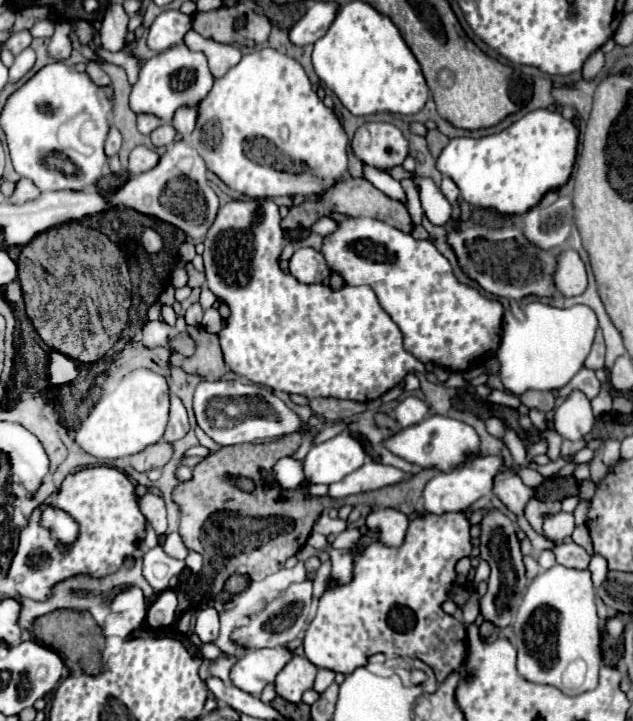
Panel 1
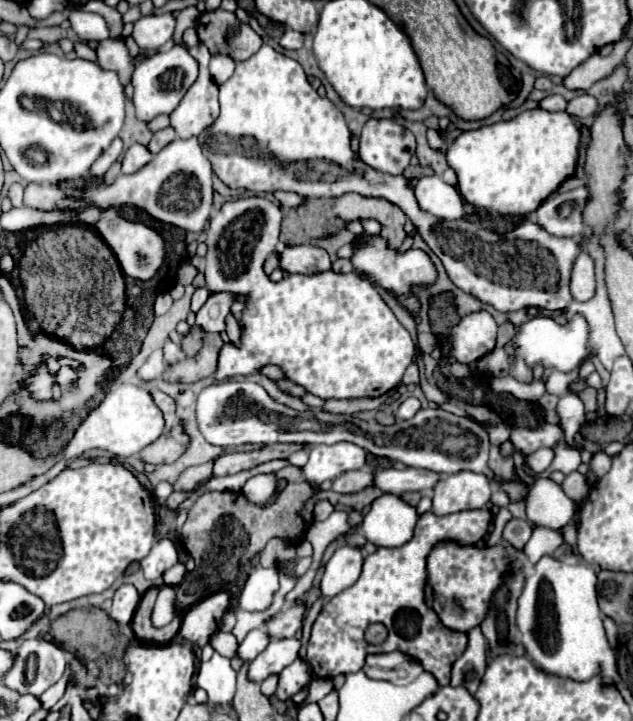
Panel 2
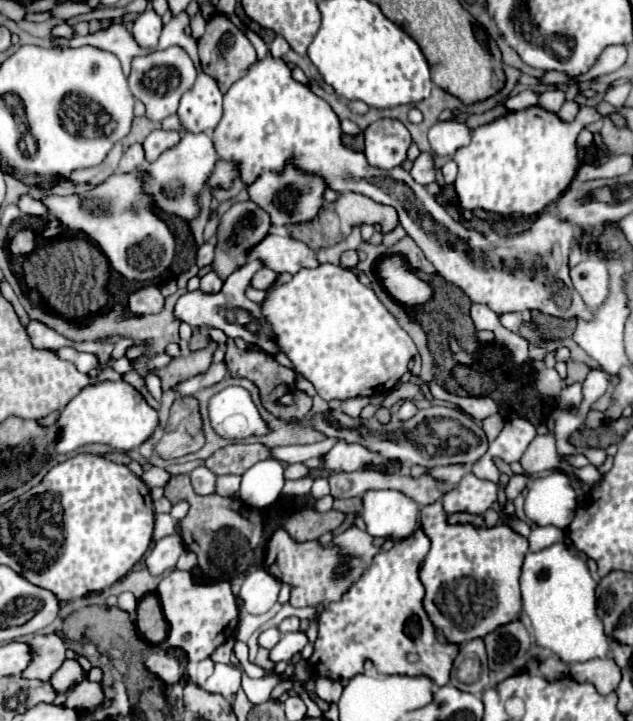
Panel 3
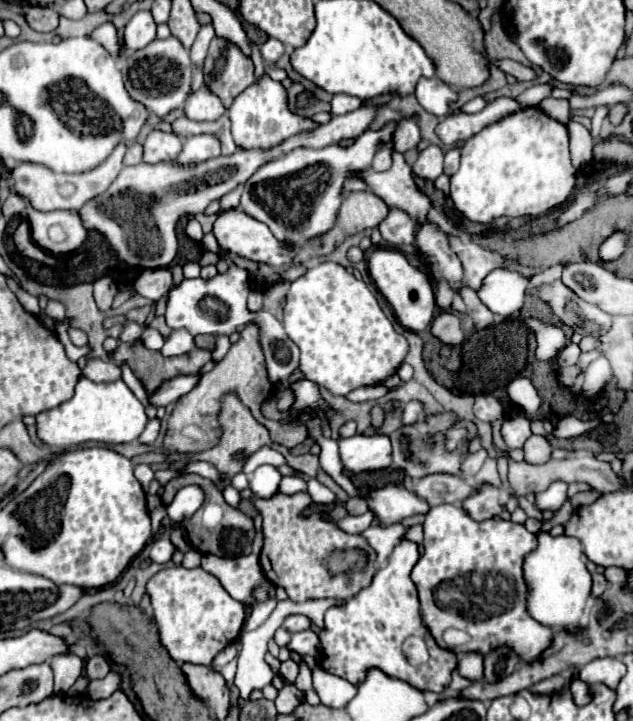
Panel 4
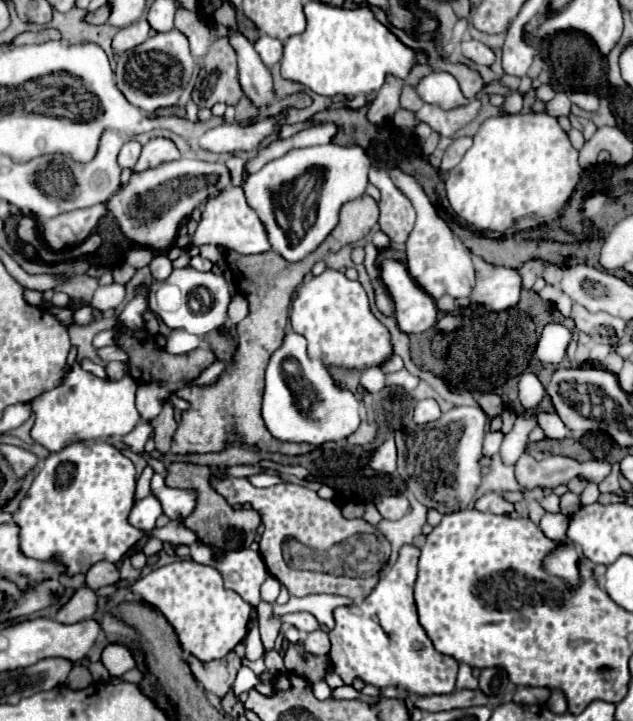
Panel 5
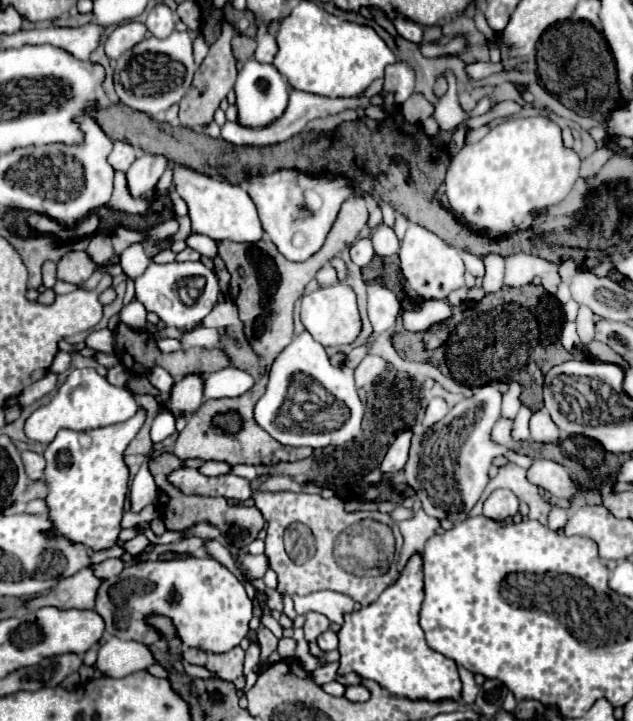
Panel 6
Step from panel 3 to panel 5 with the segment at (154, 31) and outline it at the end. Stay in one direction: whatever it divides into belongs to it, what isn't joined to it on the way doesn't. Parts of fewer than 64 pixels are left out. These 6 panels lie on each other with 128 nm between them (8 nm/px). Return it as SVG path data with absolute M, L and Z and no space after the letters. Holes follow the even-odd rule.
M140 18L138 22L134 22L134 24L122 28L122 30L114 36L112 48L114 48L114 52L118 52L118 54L120 54L120 52L126 52L126 50L132 50L132 48L140 46L148 36L150 36L150 24L148 24L146 18Z

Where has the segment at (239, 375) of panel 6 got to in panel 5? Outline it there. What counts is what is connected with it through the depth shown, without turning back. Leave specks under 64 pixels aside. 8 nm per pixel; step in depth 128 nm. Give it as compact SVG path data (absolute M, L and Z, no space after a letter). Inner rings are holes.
M216 360L216 362L212 362L192 384L196 384L196 386L204 386L204 384L212 384L212 380L216 380L216 376L220 376L220 372L224 372L224 368L226 368L226 364L222 362L222 360Z

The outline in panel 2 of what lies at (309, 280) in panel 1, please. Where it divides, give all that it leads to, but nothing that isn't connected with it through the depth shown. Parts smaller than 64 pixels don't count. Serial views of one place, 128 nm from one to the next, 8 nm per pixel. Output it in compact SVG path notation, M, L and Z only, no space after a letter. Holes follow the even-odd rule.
M304 244L304 246L286 246L280 254L280 268L296 274L318 274L330 270L332 262L326 250Z

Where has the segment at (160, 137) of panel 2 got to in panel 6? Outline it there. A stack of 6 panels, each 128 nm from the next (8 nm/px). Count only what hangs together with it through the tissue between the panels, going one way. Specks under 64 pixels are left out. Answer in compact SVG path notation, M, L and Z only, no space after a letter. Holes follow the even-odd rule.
M142 152L142 154L136 158L136 162L132 164L132 168L126 172L130 194L132 194L134 198L144 196L144 192L148 192L152 186L156 186L156 182L158 182L160 176L164 174L166 166L168 166L166 156Z

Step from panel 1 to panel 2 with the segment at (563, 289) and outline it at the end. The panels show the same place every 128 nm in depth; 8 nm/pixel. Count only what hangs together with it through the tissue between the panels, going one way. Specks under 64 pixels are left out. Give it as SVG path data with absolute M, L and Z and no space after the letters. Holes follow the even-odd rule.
M580 252L574 260L572 274L570 274L570 294L574 300L590 300L592 292L596 290L596 278L594 278L594 262L588 254Z

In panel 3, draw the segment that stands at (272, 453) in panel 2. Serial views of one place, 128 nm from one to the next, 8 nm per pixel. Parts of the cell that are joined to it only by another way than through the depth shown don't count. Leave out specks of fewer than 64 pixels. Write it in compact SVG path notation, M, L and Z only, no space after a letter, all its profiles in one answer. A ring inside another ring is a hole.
M234 442L226 448L220 448L206 460L206 468L210 468L216 476L224 474L238 474L242 476L248 468L252 468L260 460L272 458L270 448L264 444L244 444Z

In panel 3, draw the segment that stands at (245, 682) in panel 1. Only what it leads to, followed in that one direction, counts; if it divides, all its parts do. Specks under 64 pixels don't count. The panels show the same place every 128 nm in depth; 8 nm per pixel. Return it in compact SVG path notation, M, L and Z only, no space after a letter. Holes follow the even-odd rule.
M292 632L292 634L282 634L280 642L270 650L268 658L272 662L290 662L294 654L298 654L304 646L308 644L308 638L304 632Z

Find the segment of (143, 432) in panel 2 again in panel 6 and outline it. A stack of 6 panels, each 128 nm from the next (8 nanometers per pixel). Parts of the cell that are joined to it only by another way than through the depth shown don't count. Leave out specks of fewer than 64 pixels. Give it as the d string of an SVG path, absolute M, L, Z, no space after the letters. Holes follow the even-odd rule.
M82 368L82 370L72 370L68 374L66 382L58 388L52 402L38 408L26 420L24 432L30 440L48 446L56 438L58 430L62 430L62 428L68 428L68 430L104 428L104 426L112 426L112 424L132 418L136 414L136 410L138 410L138 404L126 386L112 386L94 368Z

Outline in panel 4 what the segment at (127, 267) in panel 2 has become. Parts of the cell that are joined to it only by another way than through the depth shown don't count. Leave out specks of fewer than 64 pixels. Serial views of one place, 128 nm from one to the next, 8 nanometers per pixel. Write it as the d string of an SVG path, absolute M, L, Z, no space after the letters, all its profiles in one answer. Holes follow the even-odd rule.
M364 104L354 112L334 116L328 124L320 124L316 132L292 136L292 140L286 140L284 144L280 144L280 148L272 148L272 152L236 150L230 156L216 156L212 160L206 160L204 164L196 164L196 168L176 168L176 164L170 162L142 162L136 166L124 166L118 178L108 186L108 190L94 200L88 200L88 204L78 210L78 216L82 220L82 226L86 230L100 232L106 238L108 246L116 252L118 260L126 262L128 266L140 270L168 268L178 252L176 222L180 216L204 212L212 200L220 200L238 184L244 184L262 164L290 152L292 148L324 148L340 142L342 138L358 138L368 128L376 112L378 106Z

